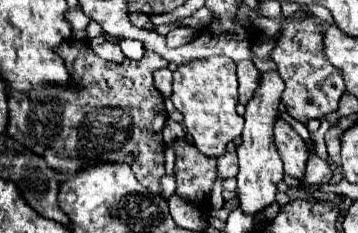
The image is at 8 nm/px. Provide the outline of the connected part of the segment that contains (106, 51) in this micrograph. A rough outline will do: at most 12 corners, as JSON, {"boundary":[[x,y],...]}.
{"boundary":[[103,36],[89,40],[93,52],[103,60],[123,62],[121,46]]}

